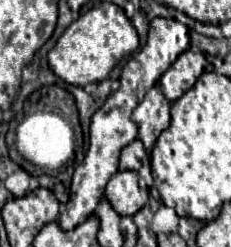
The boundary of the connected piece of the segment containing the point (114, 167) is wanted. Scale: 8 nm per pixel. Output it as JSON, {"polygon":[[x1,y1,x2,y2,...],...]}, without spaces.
{"polygon":[[160,17,150,21,148,41,124,65,122,75,120,75,120,89,110,93,106,103,92,117,88,153,72,175,70,201,66,203,66,211,60,213,60,217,58,217,58,225,60,225,62,231,74,229,76,225,84,223,94,213,100,199,104,197,104,187,106,187,108,179,118,171,120,151,138,137,138,127,132,121,134,109,144,99,146,91,150,91,150,87,154,87,158,83,160,75,176,61,176,57,188,49,188,45,190,45,190,33,188,33,186,25,178,23,176,19,160,19]]}

